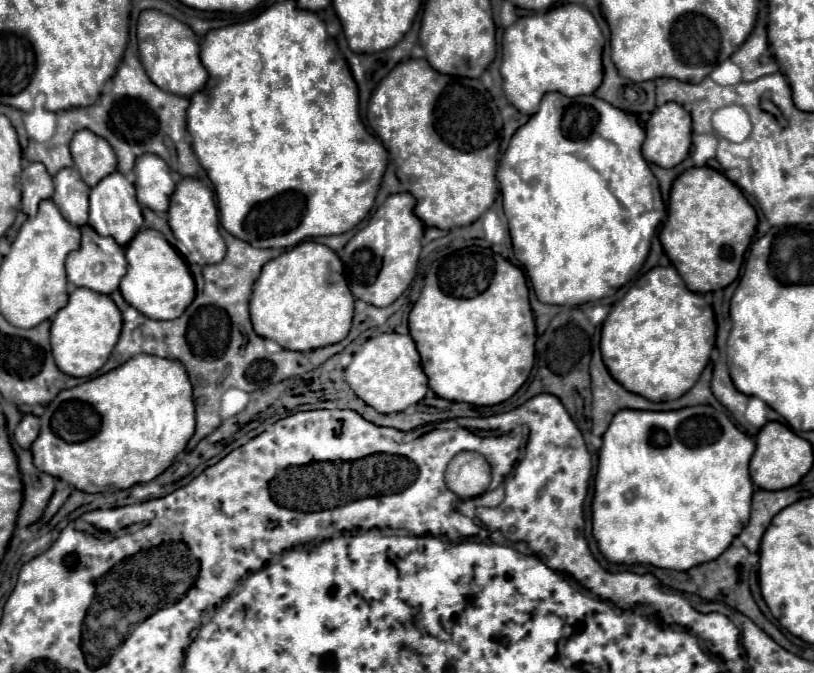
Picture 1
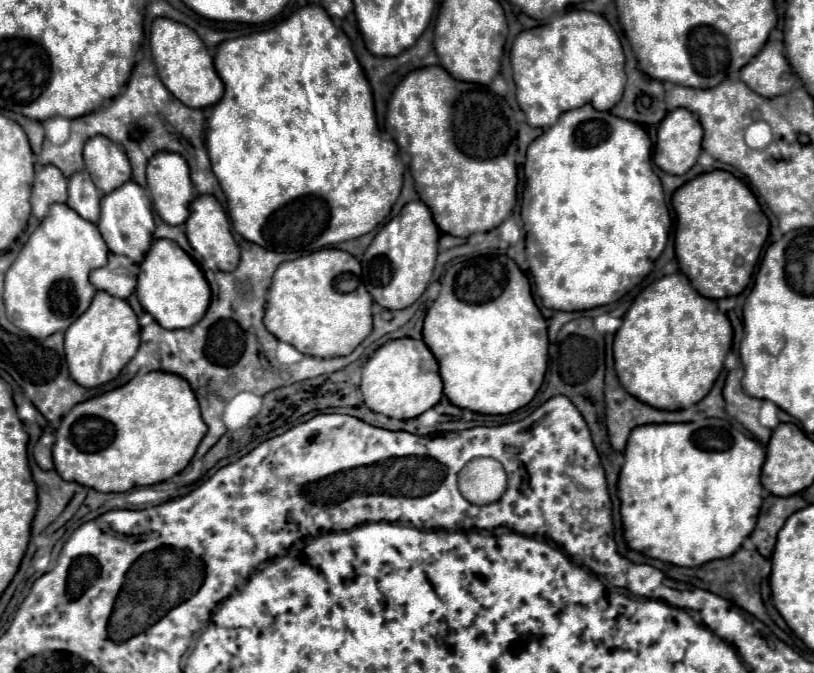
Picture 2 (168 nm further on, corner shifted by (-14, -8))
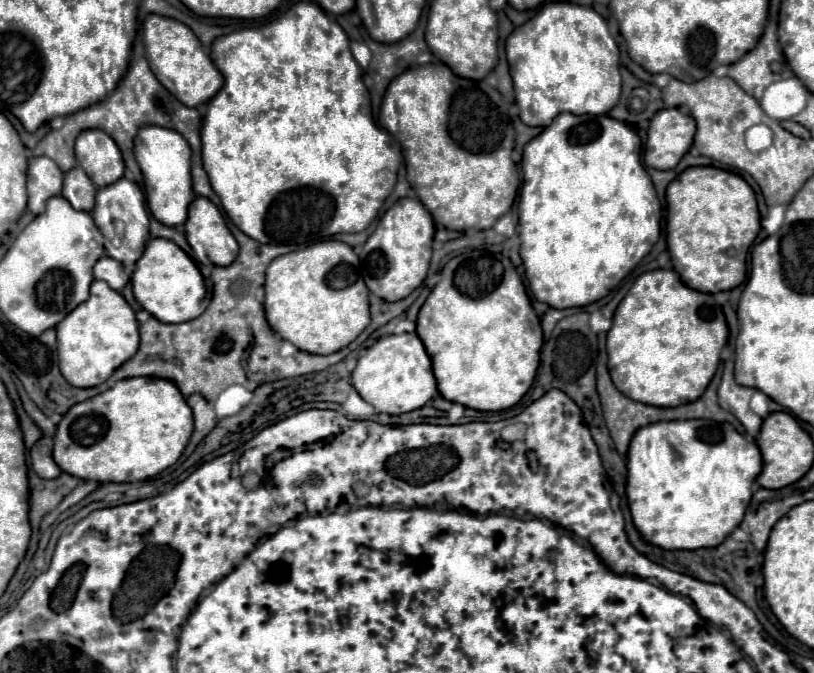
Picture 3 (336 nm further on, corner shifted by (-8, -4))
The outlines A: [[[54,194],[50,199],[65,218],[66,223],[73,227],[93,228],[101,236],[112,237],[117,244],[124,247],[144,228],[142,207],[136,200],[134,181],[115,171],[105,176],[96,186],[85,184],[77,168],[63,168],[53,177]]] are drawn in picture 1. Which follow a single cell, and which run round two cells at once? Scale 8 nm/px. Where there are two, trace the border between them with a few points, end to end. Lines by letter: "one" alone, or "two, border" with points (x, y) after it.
A: two, border (90, 187), (87, 199), (87, 225)

